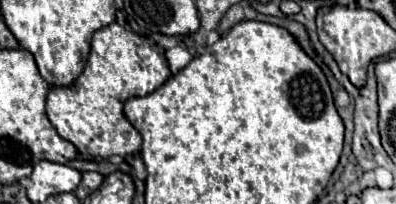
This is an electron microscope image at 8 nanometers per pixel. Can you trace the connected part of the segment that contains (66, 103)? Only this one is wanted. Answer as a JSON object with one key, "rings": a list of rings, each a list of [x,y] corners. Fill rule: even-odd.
{"rings":[[[112,22],[92,36],[92,50],[84,72],[66,88],[50,88],[46,114],[58,136],[72,142],[82,156],[104,160],[140,152],[142,138],[124,118],[122,106],[128,98],[146,96],[172,76],[166,56],[156,52],[144,38]]]}

